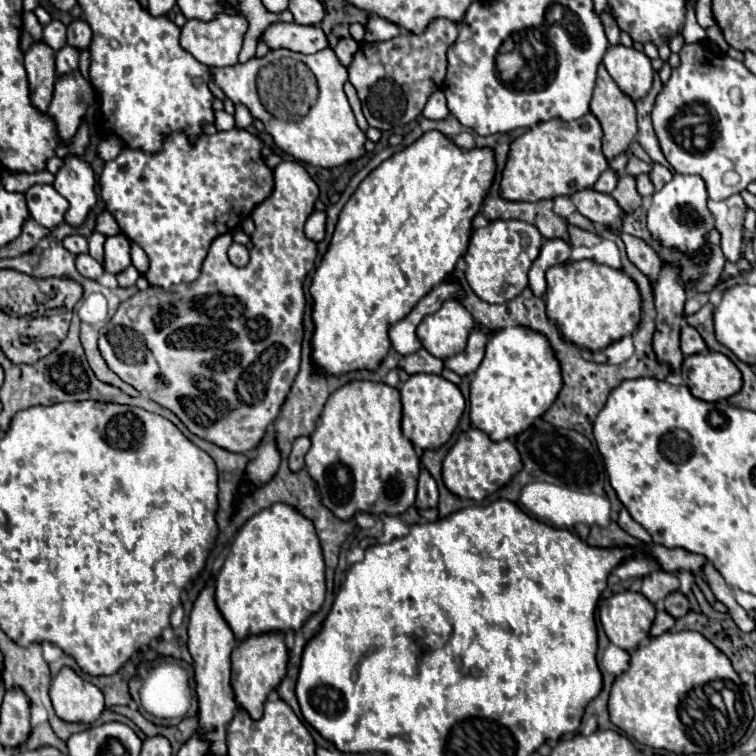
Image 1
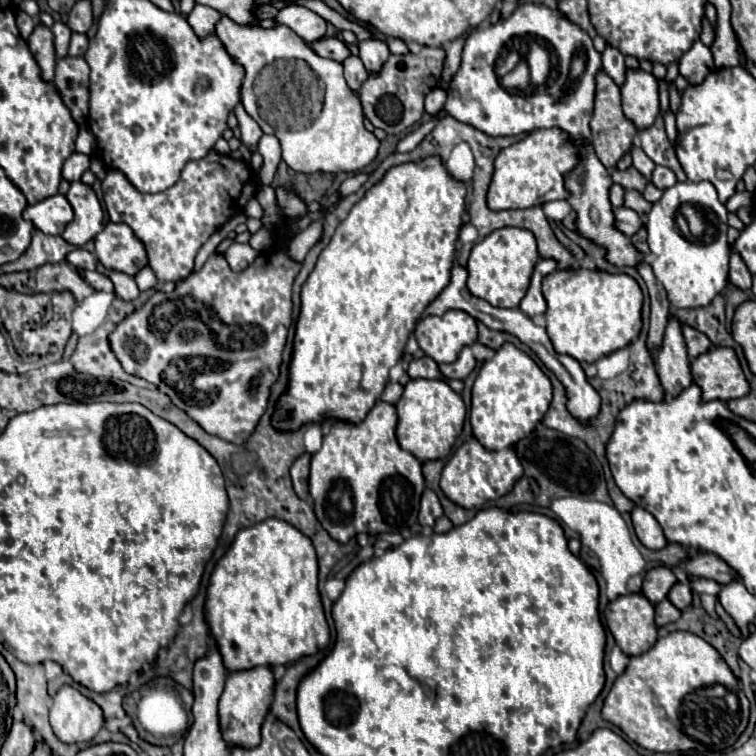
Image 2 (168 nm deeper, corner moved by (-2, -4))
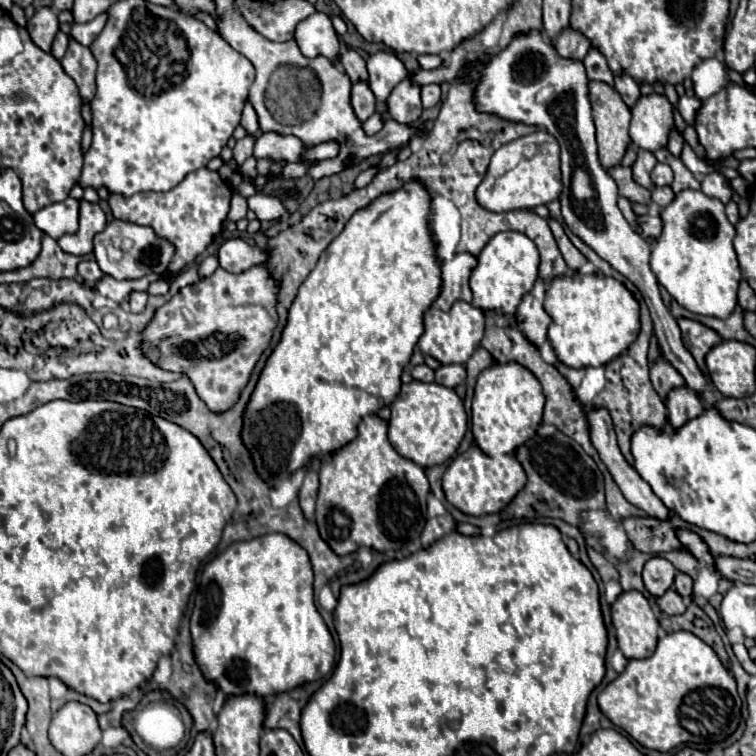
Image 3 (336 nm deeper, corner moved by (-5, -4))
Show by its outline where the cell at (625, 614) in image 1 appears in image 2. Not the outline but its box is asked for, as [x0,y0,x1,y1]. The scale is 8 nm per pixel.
[604,594,656,656]

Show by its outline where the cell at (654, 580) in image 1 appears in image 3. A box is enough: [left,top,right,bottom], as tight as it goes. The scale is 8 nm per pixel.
[643,556,677,598]

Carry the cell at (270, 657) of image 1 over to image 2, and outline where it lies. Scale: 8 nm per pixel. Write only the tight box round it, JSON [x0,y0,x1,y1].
[218,666,274,746]

